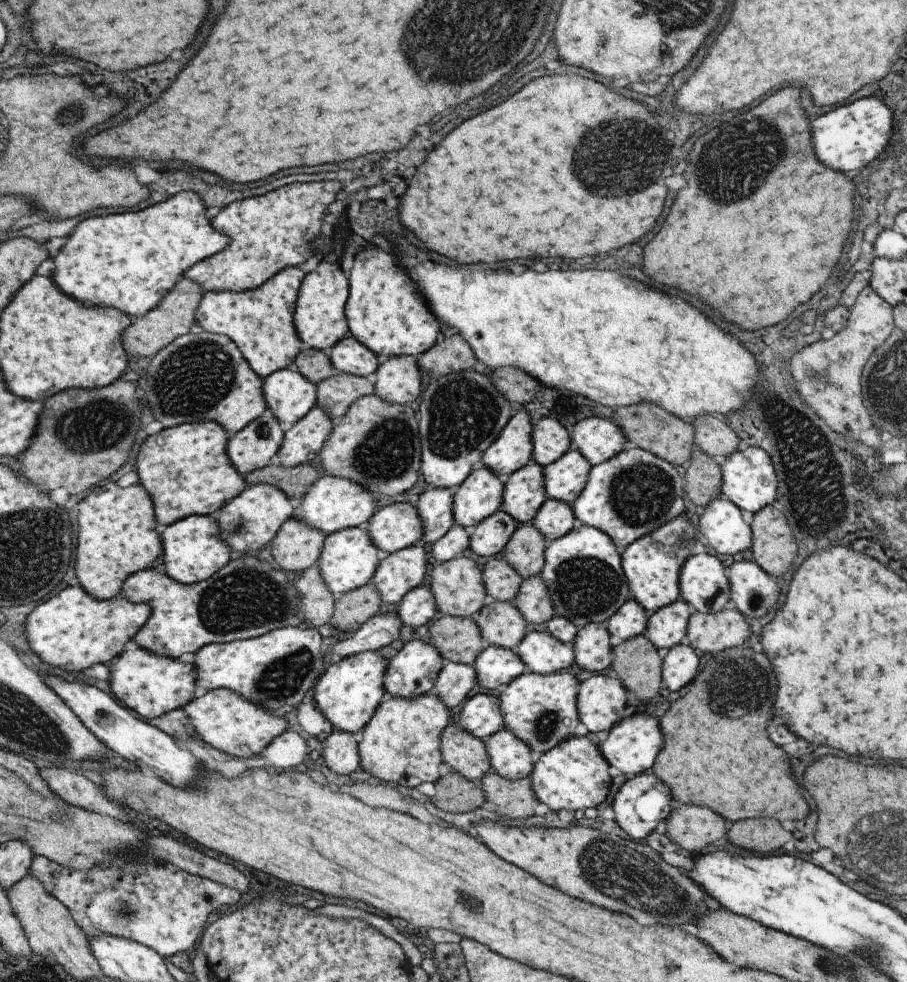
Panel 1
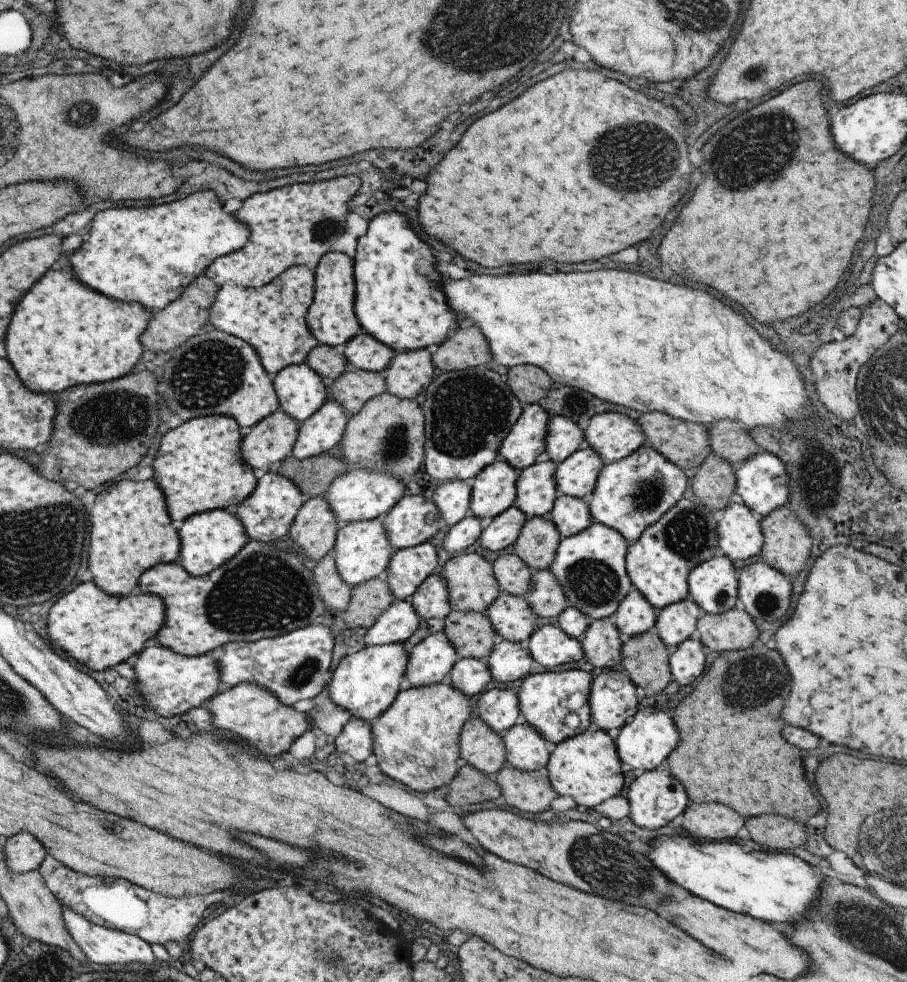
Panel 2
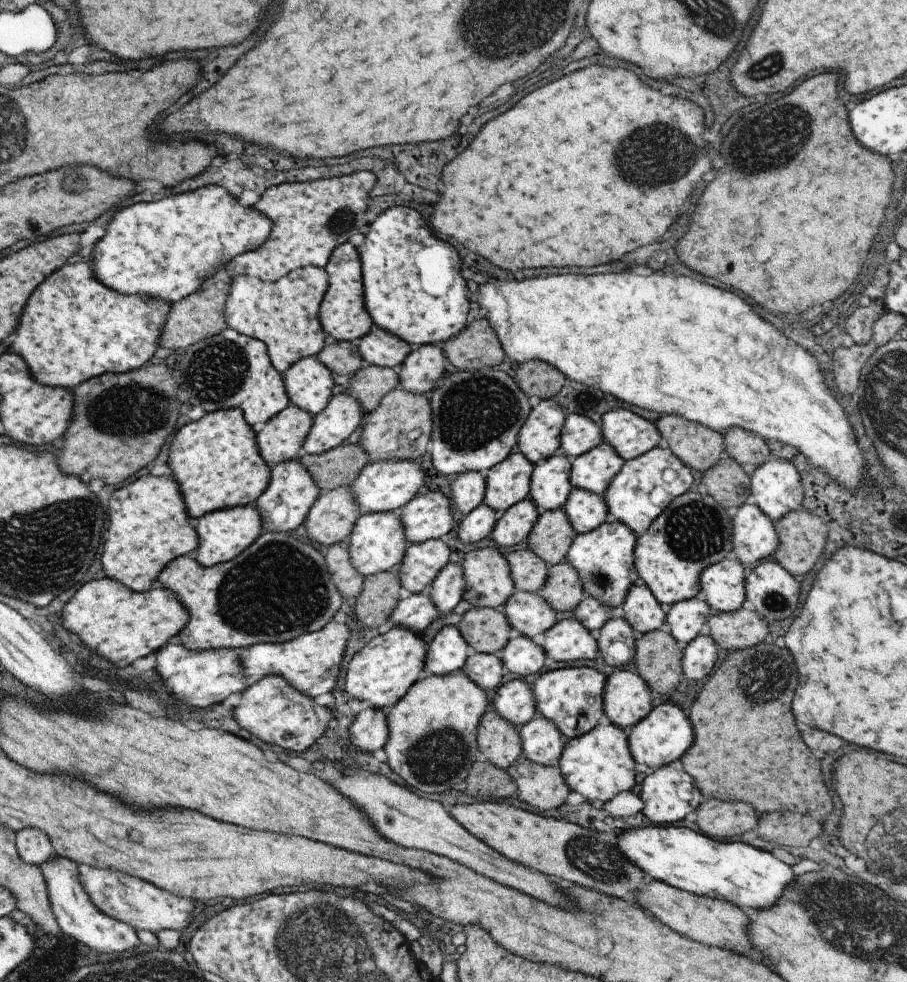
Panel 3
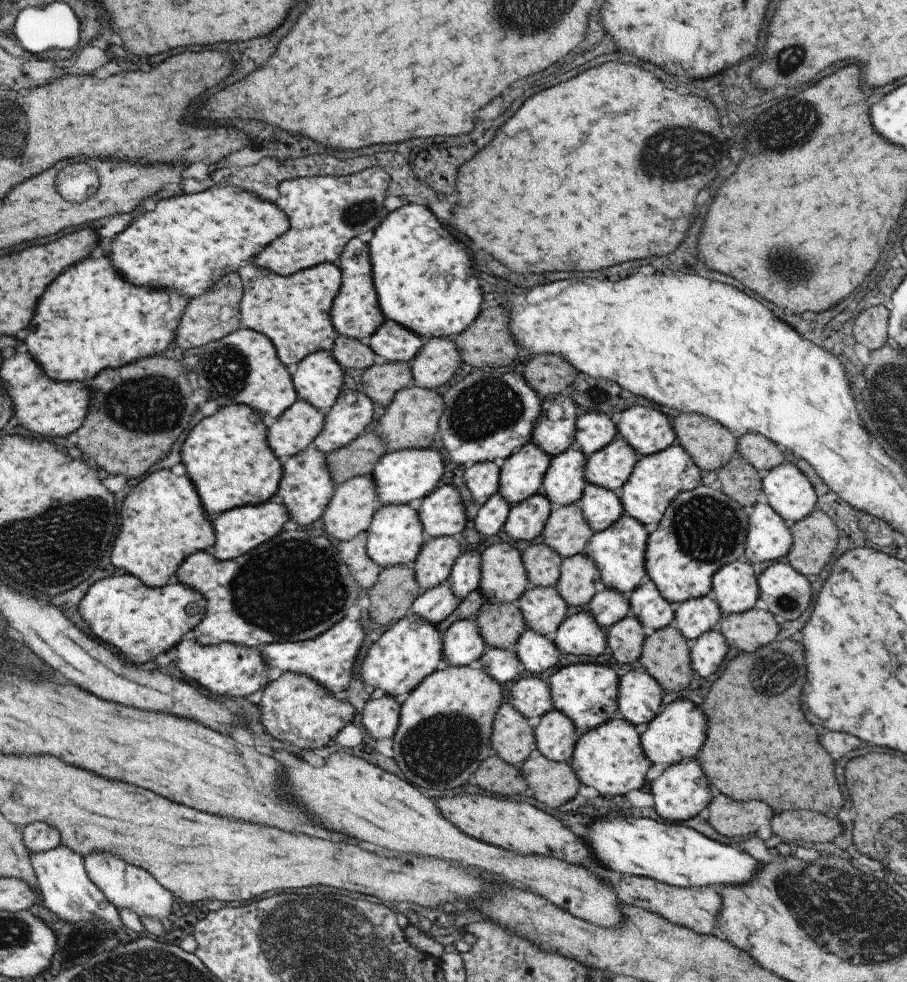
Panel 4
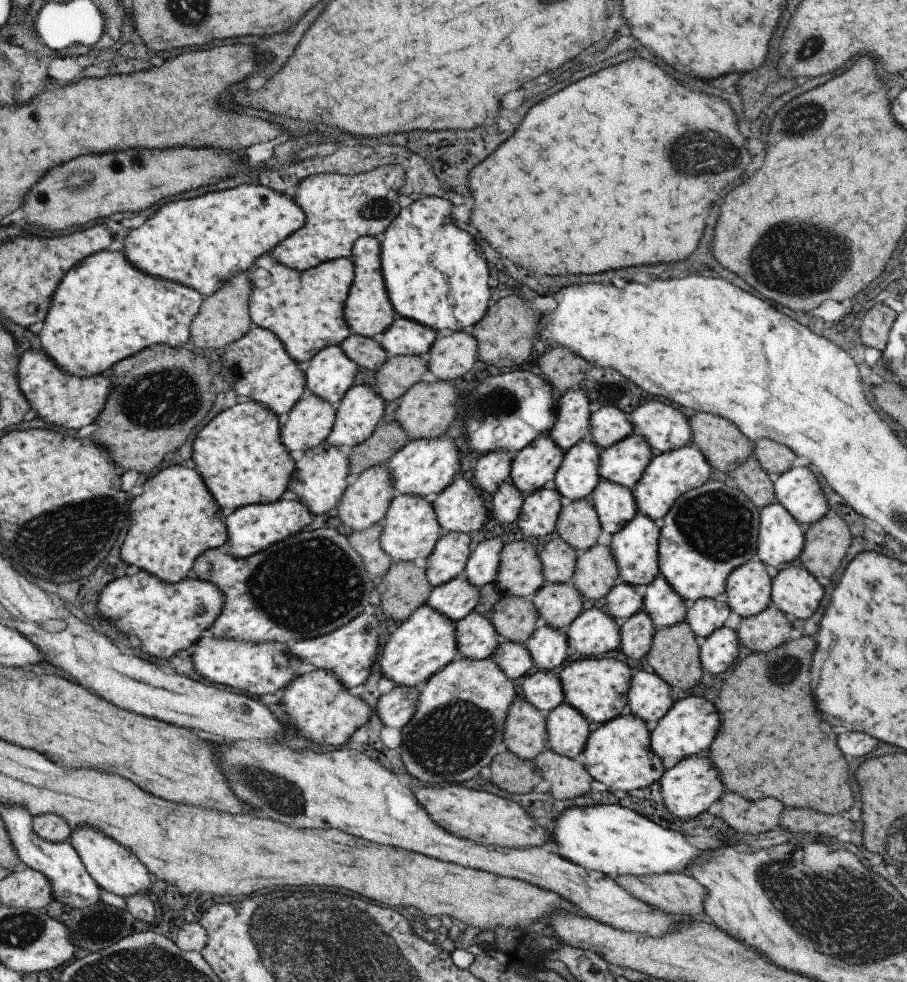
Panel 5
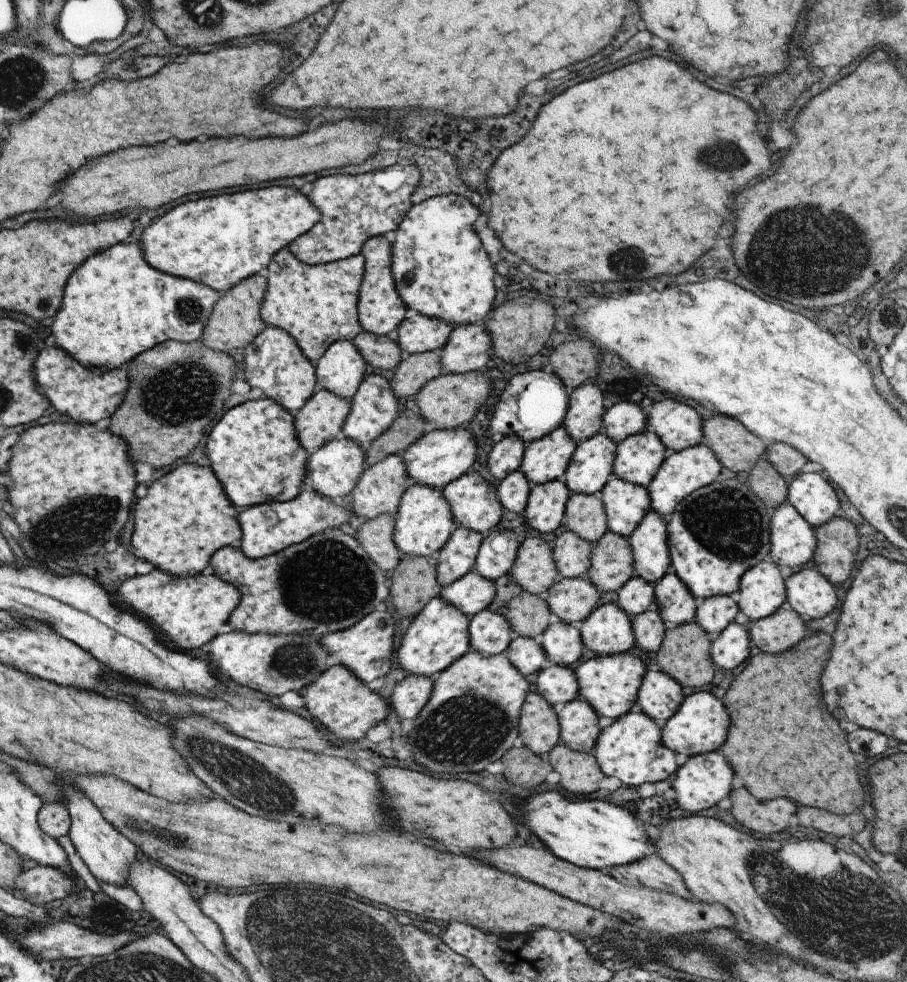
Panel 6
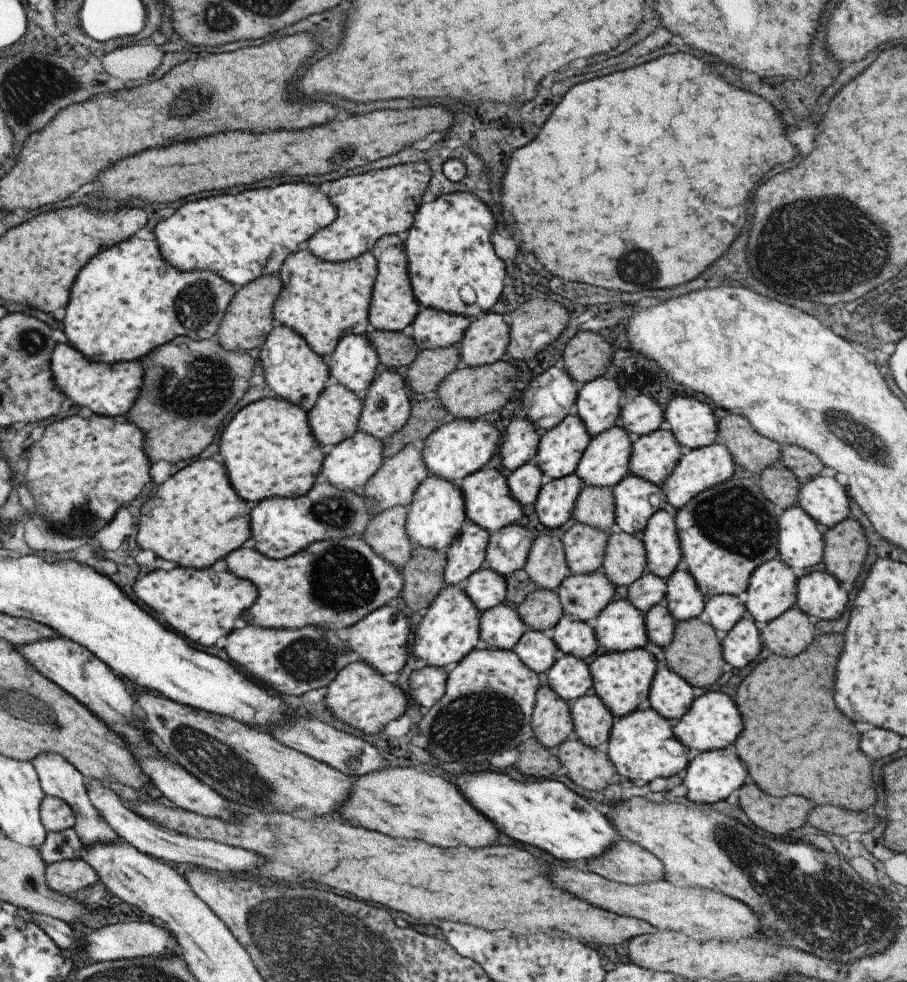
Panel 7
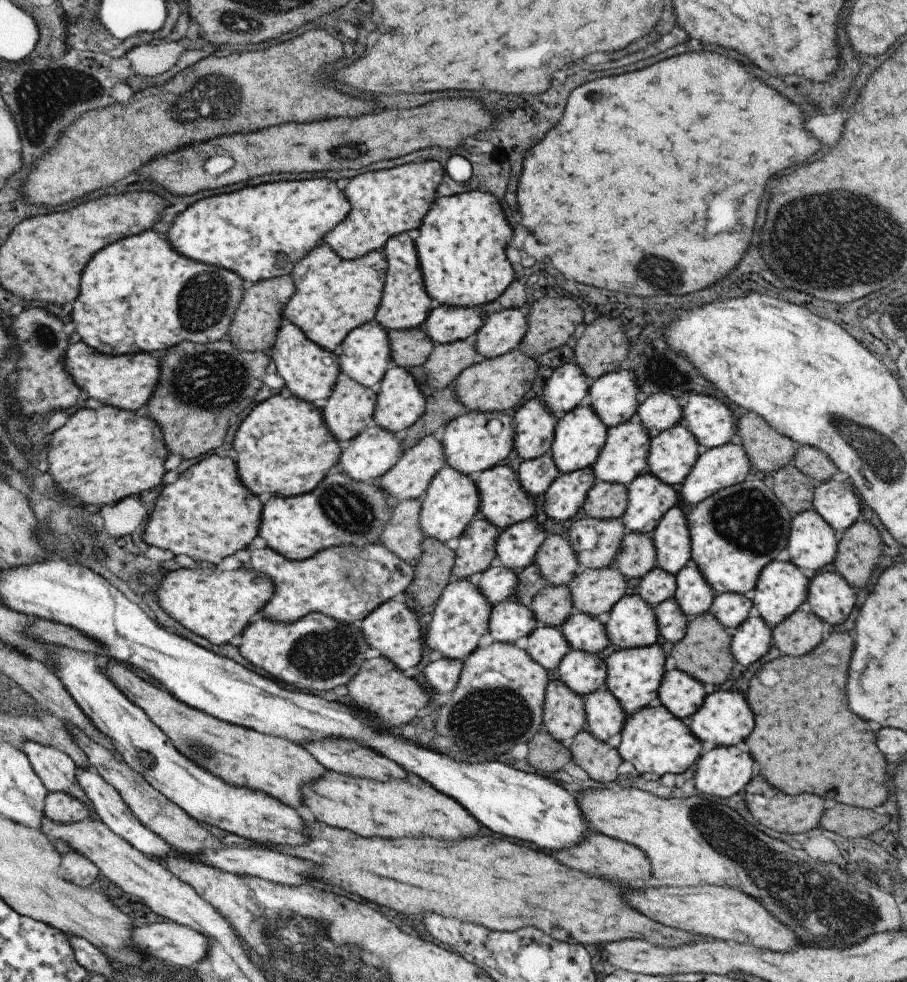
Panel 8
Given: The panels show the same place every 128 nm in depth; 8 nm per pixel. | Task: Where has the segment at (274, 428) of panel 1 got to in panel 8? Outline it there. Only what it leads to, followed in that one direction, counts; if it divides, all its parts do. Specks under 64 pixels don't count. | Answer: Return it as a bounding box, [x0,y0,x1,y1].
[320,373,376,444]

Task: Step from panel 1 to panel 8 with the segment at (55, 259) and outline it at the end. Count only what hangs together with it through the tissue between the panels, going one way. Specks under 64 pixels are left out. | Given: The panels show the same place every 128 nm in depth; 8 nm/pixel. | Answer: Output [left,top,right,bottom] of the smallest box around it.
[166,178,351,285]

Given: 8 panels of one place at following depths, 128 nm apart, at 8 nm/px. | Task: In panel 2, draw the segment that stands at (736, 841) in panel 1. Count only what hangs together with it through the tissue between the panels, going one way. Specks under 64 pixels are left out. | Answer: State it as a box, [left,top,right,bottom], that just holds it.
[744,816,806,850]

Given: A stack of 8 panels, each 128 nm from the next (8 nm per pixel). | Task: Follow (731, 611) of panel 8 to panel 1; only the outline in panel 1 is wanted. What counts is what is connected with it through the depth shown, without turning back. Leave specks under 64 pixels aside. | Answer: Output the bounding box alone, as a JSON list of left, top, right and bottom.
[644,600,695,650]

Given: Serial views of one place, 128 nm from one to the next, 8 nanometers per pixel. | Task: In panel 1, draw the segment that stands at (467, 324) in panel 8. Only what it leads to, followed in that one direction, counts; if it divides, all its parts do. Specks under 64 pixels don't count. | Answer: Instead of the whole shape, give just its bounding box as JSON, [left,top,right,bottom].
[328,336,380,377]

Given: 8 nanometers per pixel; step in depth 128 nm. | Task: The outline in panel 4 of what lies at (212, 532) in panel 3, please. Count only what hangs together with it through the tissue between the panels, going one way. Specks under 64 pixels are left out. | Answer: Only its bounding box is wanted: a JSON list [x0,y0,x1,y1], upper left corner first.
[211,500,290,561]

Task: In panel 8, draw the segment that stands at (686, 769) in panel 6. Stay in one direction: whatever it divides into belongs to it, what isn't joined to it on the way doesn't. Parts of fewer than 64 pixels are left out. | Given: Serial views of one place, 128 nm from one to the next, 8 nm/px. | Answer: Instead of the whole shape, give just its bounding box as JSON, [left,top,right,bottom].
[693,746,756,798]

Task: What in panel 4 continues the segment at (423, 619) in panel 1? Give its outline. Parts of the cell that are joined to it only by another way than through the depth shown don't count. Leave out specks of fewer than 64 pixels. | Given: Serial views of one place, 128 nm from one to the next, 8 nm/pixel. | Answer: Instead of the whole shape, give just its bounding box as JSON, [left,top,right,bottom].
[443,548,481,600]

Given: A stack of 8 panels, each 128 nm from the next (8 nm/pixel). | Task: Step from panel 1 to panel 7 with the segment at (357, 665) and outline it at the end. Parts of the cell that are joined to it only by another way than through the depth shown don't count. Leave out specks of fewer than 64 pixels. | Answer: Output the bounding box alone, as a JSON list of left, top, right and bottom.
[410,586,481,668]

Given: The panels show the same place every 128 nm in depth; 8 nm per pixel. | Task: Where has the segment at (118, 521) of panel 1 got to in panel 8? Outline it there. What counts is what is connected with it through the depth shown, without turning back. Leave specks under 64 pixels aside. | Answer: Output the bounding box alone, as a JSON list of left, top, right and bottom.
[140,456,261,566]

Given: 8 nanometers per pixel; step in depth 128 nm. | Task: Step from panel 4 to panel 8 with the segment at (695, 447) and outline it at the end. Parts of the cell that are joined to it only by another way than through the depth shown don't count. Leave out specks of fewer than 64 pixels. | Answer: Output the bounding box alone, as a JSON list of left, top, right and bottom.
[735,414,800,472]

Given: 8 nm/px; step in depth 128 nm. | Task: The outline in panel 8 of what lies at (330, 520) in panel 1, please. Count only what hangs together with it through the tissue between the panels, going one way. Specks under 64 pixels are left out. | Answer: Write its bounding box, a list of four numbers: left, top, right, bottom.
[438,411,513,475]

